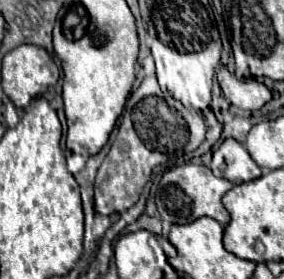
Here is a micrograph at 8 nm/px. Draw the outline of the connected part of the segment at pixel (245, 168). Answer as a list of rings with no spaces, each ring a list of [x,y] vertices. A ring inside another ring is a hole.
[[[225,139],[221,143],[221,147],[213,153],[211,171],[217,177],[229,179],[233,185],[239,185],[239,183],[257,179],[261,175],[261,169],[251,159],[251,155],[247,153],[245,145],[243,143],[237,143],[235,139]]]

